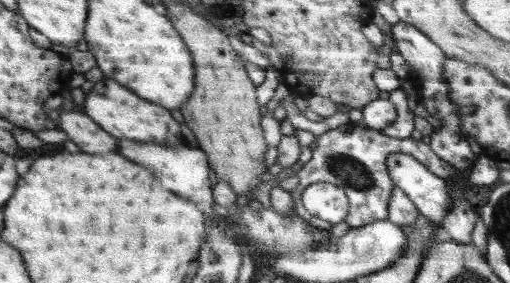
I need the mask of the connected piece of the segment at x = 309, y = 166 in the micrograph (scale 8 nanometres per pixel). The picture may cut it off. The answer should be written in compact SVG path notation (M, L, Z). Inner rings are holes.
M349 121L340 125L339 128L315 136L315 141L316 148L312 151L312 158L297 173L298 186L291 191L291 195L294 199L295 212L299 217L312 226L318 226L323 230L330 230L333 224L306 211L301 201L304 188L313 183L332 183L344 189L349 199L349 215L347 218L349 227L361 228L373 224L374 221L387 220L390 199L393 197L394 187L396 186L388 169L388 159L393 153L410 154L424 164L428 170L447 182L454 182L454 179L456 179L456 168L438 157L438 154L432 153L433 148L428 144L427 139L416 135L408 137L408 139L396 139L382 134L380 130L354 126L353 122Z

